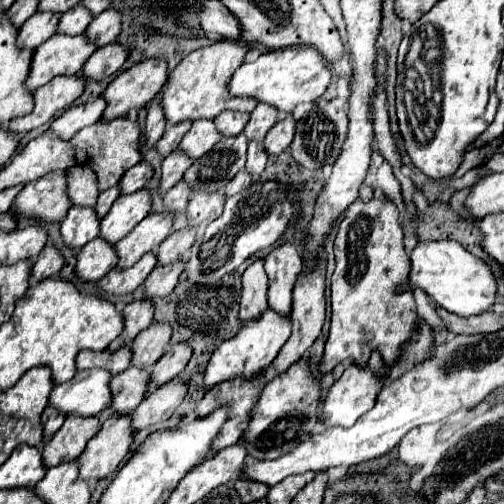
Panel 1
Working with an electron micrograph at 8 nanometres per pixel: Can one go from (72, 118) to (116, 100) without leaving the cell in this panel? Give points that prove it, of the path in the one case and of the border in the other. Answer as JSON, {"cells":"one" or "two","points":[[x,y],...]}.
{"cells":"two","points":[[100,96],[105,100],[106,103],[105,111],[103,111],[103,116],[101,117],[101,120]]}

